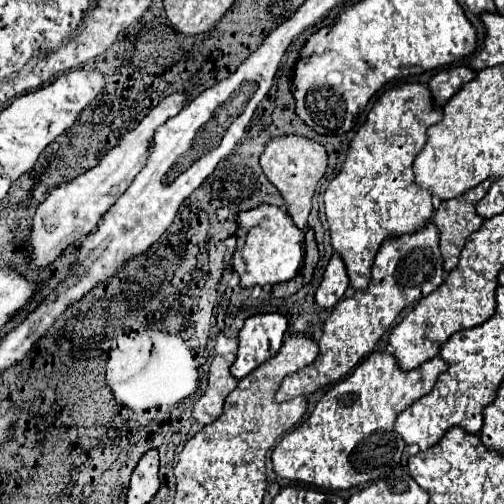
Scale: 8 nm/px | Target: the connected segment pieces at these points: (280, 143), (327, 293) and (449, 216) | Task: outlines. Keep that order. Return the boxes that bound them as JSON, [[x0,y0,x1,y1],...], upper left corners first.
[[260,135,326,231],[316,253,348,309],[434,183,488,271]]

